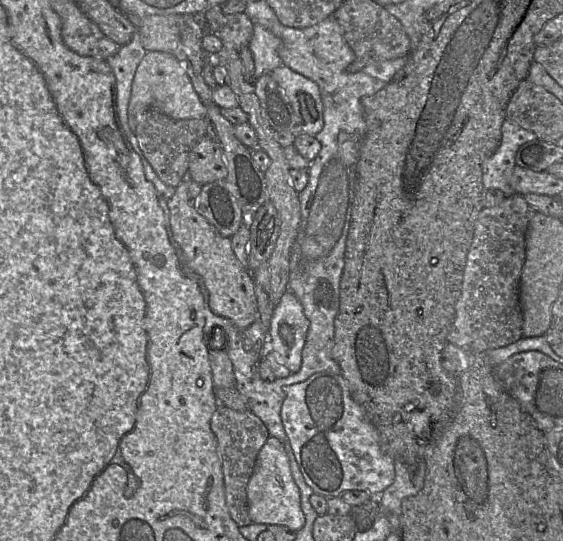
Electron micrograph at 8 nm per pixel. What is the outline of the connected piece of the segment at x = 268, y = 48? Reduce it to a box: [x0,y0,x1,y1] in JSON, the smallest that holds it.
[247,24,283,80]

